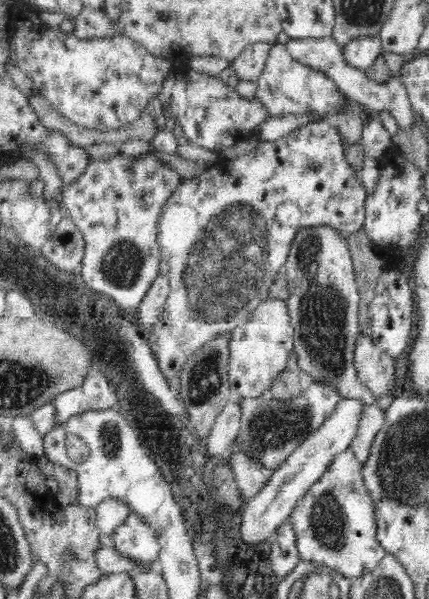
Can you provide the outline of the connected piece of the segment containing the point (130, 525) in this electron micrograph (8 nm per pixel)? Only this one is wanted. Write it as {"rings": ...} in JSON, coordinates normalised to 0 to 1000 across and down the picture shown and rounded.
{"rings":[[[310,851],[298,855],[284,875],[256,888],[256,898],[266,905],[266,920],[310,943],[368,943],[373,905],[364,881],[350,878],[329,858]]]}

